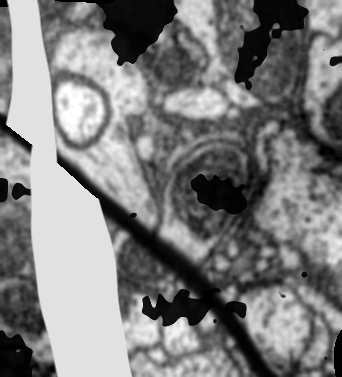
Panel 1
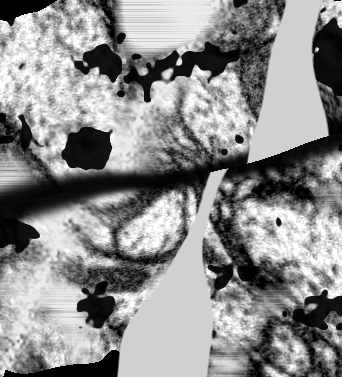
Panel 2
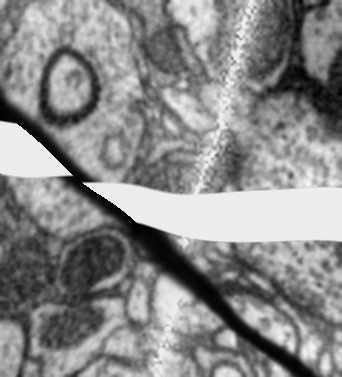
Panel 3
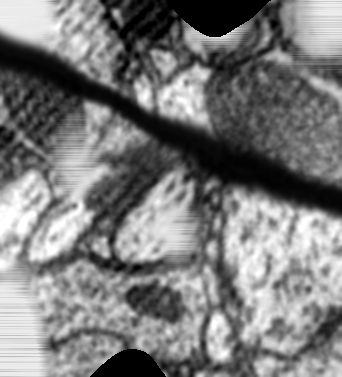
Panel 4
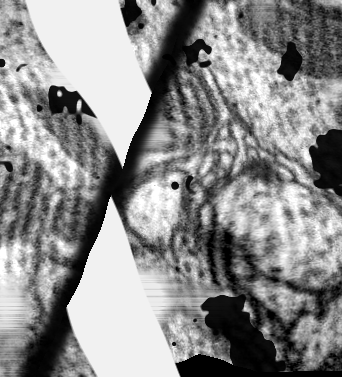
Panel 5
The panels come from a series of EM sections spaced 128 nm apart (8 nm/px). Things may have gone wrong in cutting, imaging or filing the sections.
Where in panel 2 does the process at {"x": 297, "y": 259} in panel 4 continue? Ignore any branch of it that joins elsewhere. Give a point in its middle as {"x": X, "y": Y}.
{"x": 336, "y": 275}

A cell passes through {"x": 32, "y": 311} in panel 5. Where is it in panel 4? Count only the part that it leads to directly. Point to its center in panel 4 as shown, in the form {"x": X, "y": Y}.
{"x": 9, "y": 261}

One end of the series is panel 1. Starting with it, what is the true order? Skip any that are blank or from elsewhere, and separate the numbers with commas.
1, 3, 5, 2, 4

